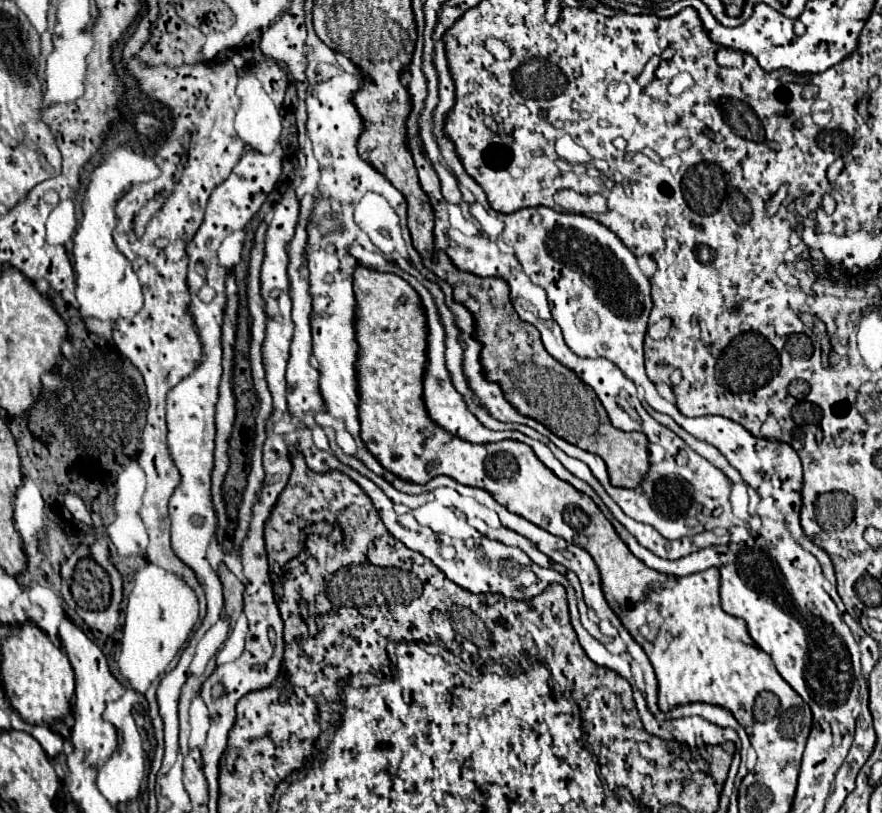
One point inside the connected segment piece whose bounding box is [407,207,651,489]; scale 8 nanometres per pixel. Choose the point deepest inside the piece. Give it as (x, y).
(535, 384)

